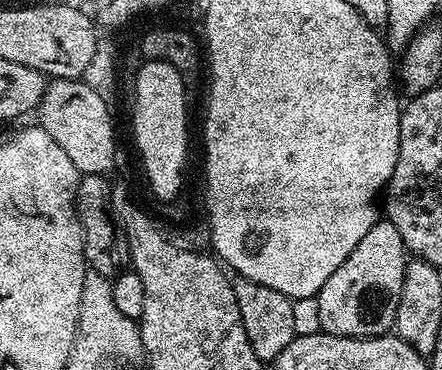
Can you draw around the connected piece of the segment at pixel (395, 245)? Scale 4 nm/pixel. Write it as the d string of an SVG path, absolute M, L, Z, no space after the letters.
M381 218L362 237L362 242L350 250L350 258L326 278L326 286L315 296L318 302L318 318L323 331L335 336L370 338L387 336L393 331L398 310L398 298L402 294L404 268L408 265L409 253L390 221Z

